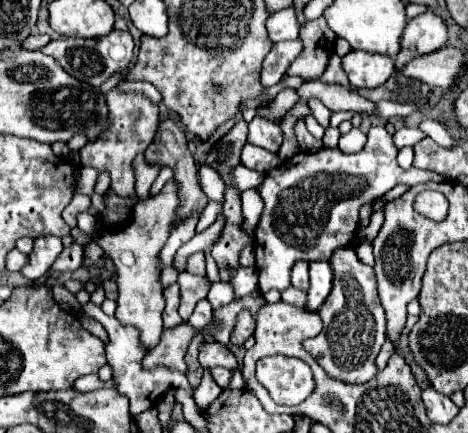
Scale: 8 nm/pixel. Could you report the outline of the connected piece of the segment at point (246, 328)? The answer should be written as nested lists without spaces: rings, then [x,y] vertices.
[[[243,310],[239,312],[237,316],[237,324],[235,324],[235,330],[231,334],[231,342],[237,344],[237,346],[243,346],[243,342],[253,334],[255,330],[255,320],[253,320],[253,314],[249,310]]]

